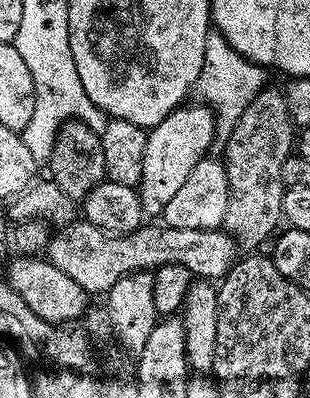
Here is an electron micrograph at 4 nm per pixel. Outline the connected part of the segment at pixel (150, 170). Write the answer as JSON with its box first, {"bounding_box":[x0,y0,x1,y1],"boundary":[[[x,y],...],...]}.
{"bounding_box":[136,102,215,217],"boundary":[[[201,102],[183,103],[175,108],[164,122],[146,133],[144,146],[144,170],[140,174],[140,182],[136,191],[142,211],[147,217],[161,217],[162,212],[172,202],[172,198],[180,191],[180,186],[192,174],[196,162],[207,159],[209,148],[215,147],[214,143],[214,111]]]}

